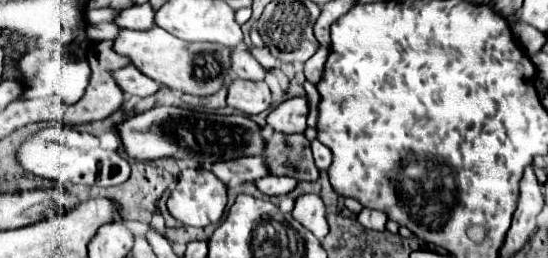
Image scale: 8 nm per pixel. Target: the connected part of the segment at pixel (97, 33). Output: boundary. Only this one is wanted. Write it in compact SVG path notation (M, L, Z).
M96 24L96 26L88 26L86 34L88 34L88 40L92 40L92 42L114 40L118 34L118 28L114 24Z

